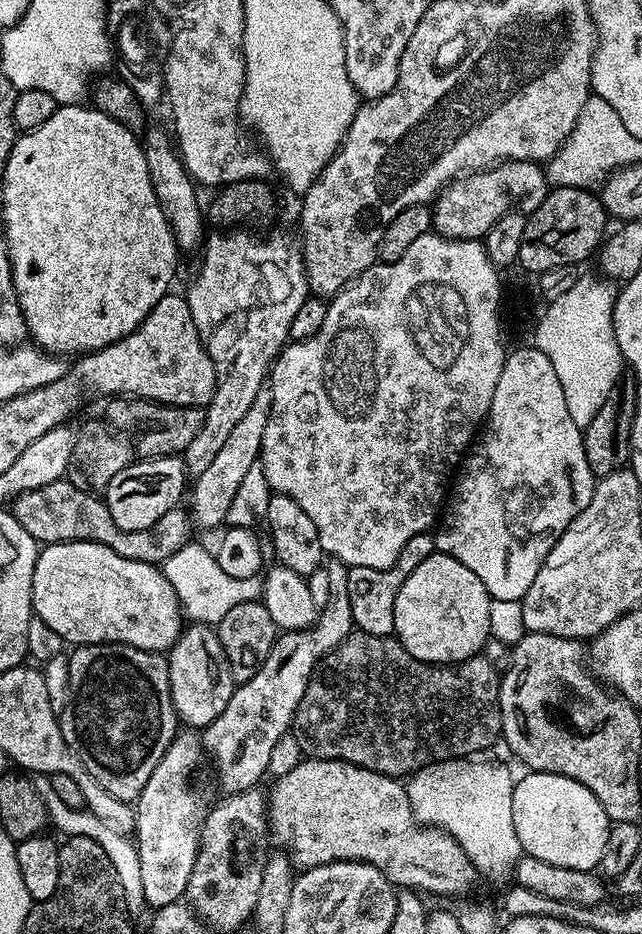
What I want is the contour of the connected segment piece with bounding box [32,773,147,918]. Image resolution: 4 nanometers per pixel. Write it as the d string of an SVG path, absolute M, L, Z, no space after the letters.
M37 773L33 777L33 784L39 792L39 796L43 798L44 805L47 808L49 823L62 832L65 837L78 836L92 838L107 854L110 862L114 863L114 870L118 873L118 878L121 879L123 897L126 898L127 910L130 916L136 918L138 914L145 912L147 904L145 902L145 894L143 893L142 885L142 868L141 858L137 845L129 838L120 834L115 834L108 826L103 825L102 821L97 818L92 812L83 809L73 809L63 802L62 798L55 793L52 776L47 773Z

